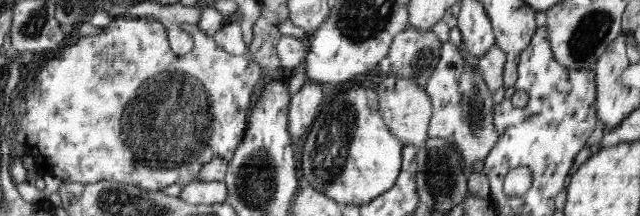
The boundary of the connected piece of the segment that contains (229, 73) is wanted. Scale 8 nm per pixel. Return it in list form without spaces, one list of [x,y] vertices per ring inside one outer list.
[[[121,16],[113,19],[101,33],[93,36],[81,36],[77,43],[67,46],[62,54],[53,57],[46,69],[42,70],[33,85],[33,96],[27,102],[27,114],[21,121],[21,134],[25,133],[23,145],[28,147],[34,158],[34,166],[38,173],[59,177],[63,182],[95,184],[101,181],[118,182],[137,186],[148,191],[162,191],[175,185],[189,185],[198,179],[201,168],[209,161],[223,158],[232,160],[233,154],[240,144],[247,129],[247,113],[251,109],[253,87],[262,77],[261,67],[253,61],[249,53],[235,55],[223,51],[215,41],[214,36],[207,36],[197,24],[182,23],[181,28],[194,38],[193,50],[182,57],[173,53],[169,46],[167,28],[156,19],[147,16]]]

